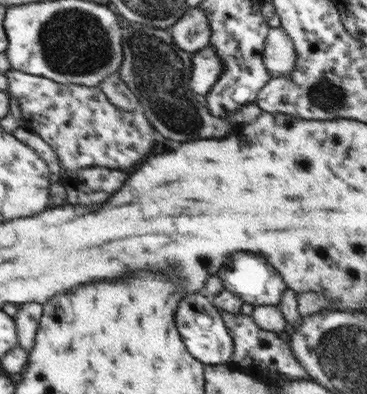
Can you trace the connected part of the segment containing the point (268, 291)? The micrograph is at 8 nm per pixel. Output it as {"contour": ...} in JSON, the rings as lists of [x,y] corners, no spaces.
{"contour":[[[249,252],[231,255],[216,274],[224,283],[224,290],[239,295],[254,307],[277,306],[288,289],[281,275],[263,255]]]}

